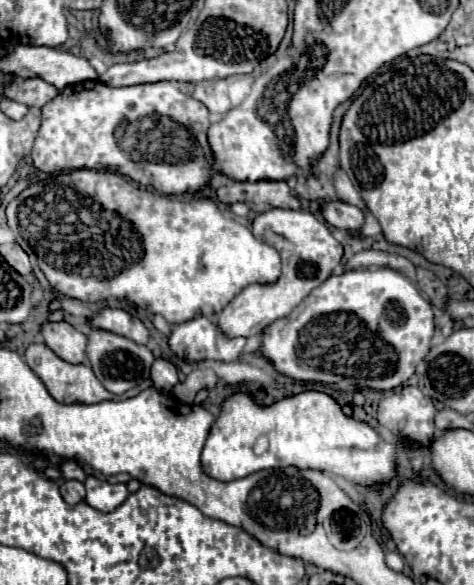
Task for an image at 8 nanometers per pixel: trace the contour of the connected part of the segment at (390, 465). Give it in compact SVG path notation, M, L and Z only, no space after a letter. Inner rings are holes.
M302 392L284 398L268 408L260 408L246 394L234 394L222 404L206 446L202 468L216 480L230 482L268 468L314 468L346 478L354 484L386 482L396 472L396 452L400 444L384 442L374 428L346 416L336 400L322 392ZM258 438L268 438L268 446L258 448Z

